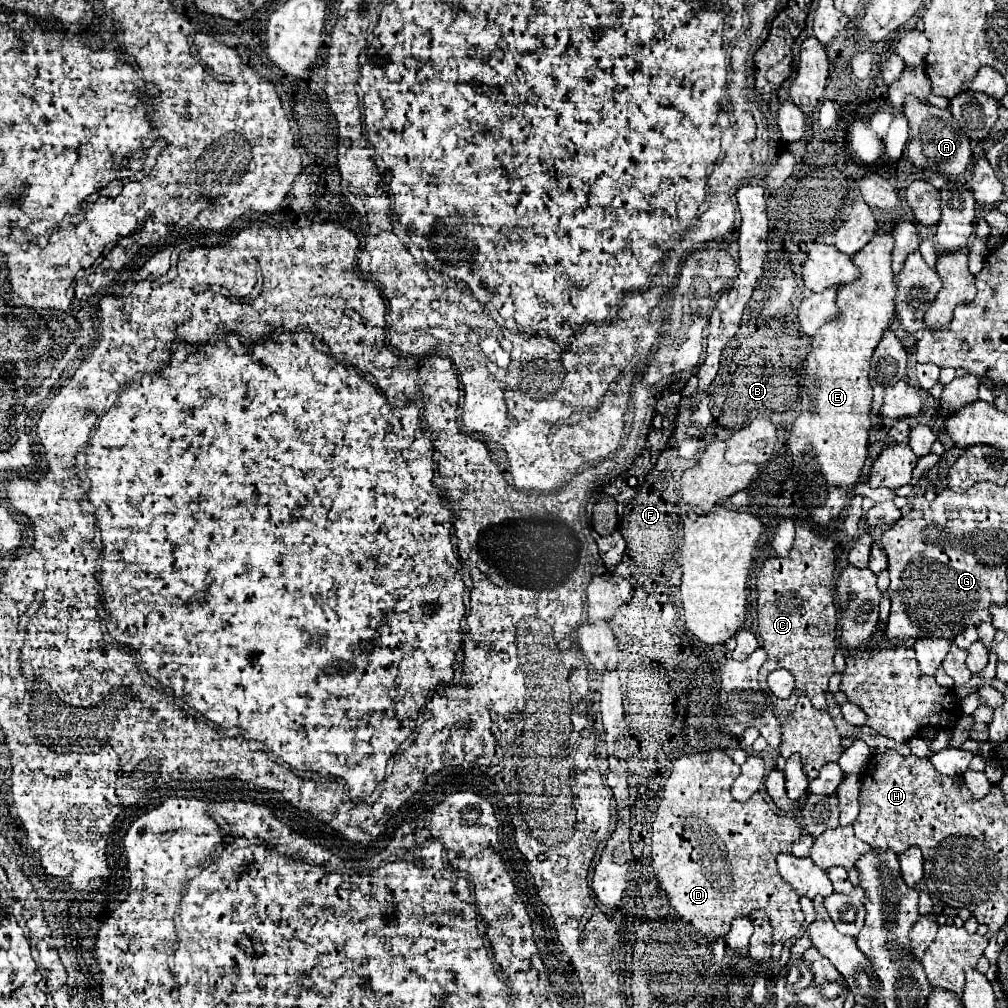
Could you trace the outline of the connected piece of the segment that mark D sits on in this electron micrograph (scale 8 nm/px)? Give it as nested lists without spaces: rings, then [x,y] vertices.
[[[712,749],[710,753],[692,753],[692,757],[680,757],[680,761],[676,761],[676,765],[672,765],[672,775],[662,775],[662,779],[634,779],[634,793],[642,793],[642,811],[644,811],[644,853],[636,853],[636,863],[638,863],[638,903],[644,909],[670,909],[672,919],[680,921],[680,923],[688,923],[688,927],[696,927],[700,937],[704,937],[704,941],[708,941],[710,949],[714,949],[714,943],[718,939],[726,939],[732,921],[738,915],[748,915],[756,909],[764,909],[766,915],[770,917],[770,923],[774,923],[774,937],[772,943],[780,943],[790,939],[792,935],[798,935],[800,927],[802,927],[802,911],[798,905],[798,895],[790,889],[790,885],[784,885],[784,881],[778,877],[778,869],[776,869],[776,857],[778,853],[792,853],[792,843],[798,841],[802,837],[802,827],[798,825],[798,821],[794,817],[786,817],[786,815],[776,815],[772,811],[772,807],[766,801],[748,801],[748,803],[736,803],[730,795],[730,785],[734,783],[734,779],[740,775],[740,767],[732,761],[732,757],[728,755],[728,751],[724,749]]]

